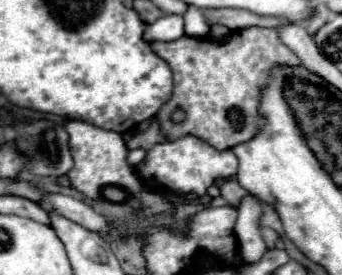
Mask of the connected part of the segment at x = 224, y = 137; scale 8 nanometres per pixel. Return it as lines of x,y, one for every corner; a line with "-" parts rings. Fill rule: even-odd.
247,27
233,31
223,39
205,39
183,35
175,41
151,43
153,51
165,59
173,71
173,95
157,113
161,133
167,141
183,139
187,135
199,137
217,151
245,143
261,131
265,119
259,115
259,101
265,83
269,83
269,71
279,65
299,67
301,61
289,47
285,47
275,29
-
175,107
187,113
185,123
171,123
169,115

